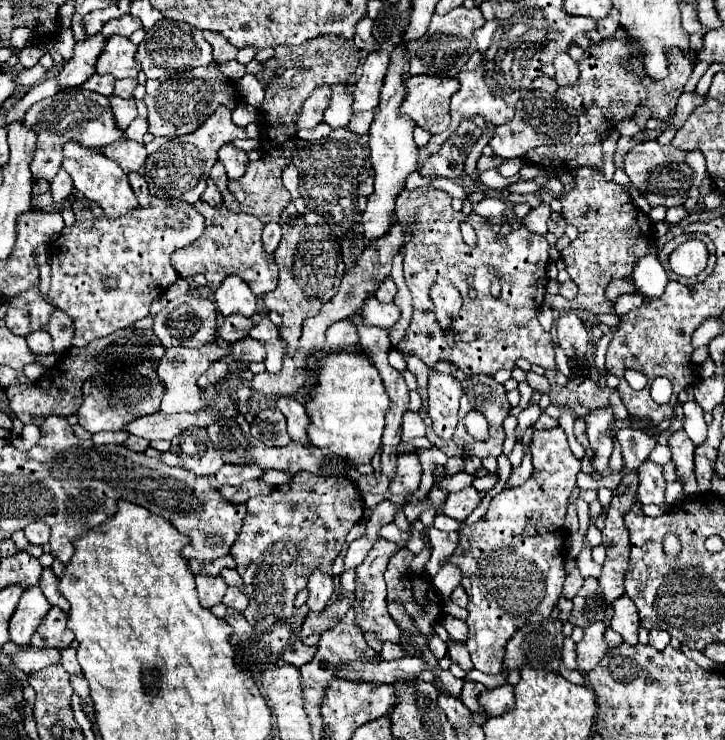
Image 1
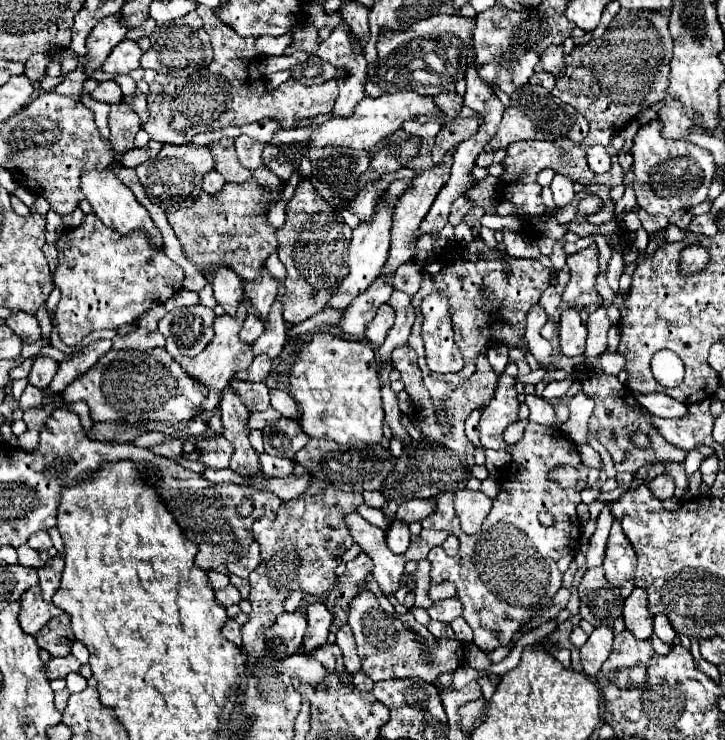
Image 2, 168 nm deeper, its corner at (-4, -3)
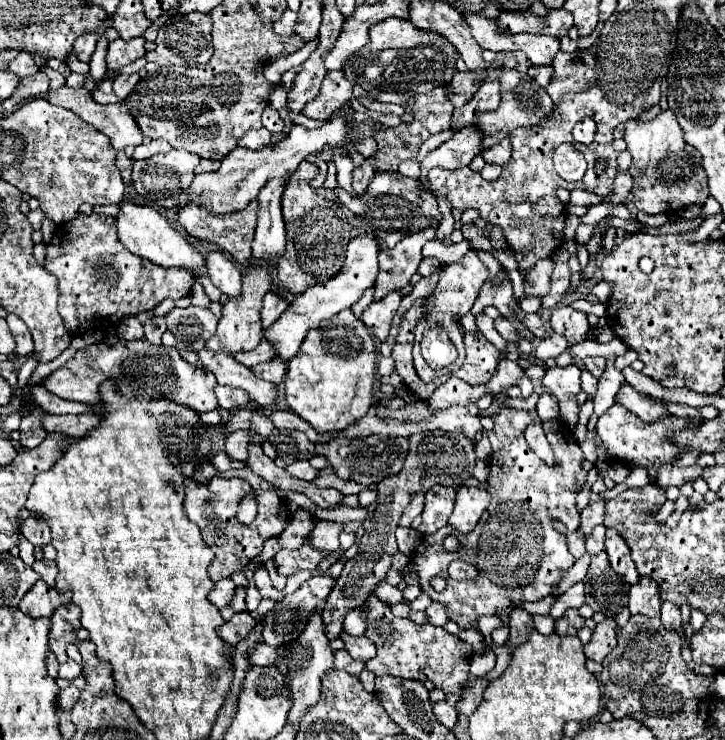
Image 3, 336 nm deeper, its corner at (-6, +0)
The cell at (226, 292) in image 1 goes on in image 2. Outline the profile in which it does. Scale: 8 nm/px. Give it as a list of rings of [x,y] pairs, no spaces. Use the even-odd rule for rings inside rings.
[[[220,267],[212,275],[212,287],[216,301],[224,307],[228,315],[236,315],[236,307],[244,297],[244,279],[240,279],[230,267]]]

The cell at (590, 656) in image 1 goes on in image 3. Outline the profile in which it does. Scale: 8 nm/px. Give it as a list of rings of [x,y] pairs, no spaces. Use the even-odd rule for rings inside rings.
[[[606,618],[596,626],[592,640],[584,646],[584,652],[590,660],[602,662],[614,646],[616,646],[616,622],[612,618]]]

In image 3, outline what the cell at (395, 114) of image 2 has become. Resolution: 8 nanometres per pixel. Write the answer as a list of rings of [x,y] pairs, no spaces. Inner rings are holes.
[[[348,116],[336,118],[326,122],[318,130],[308,130],[306,126],[294,126],[290,136],[284,138],[276,146],[266,146],[262,150],[248,150],[248,148],[236,148],[228,156],[220,160],[220,168],[210,174],[198,174],[190,188],[188,188],[188,202],[192,204],[202,204],[208,212],[214,214],[230,214],[236,210],[246,208],[252,200],[258,198],[260,188],[268,182],[272,176],[282,176],[282,174],[292,174],[300,160],[304,160],[308,154],[316,154],[322,150],[322,146],[332,146],[332,148],[342,148],[344,138],[350,134],[350,124]]]

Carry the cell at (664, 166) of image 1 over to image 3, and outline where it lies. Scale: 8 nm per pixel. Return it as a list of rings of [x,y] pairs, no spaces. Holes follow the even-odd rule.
[[[664,110],[656,118],[648,122],[628,120],[626,122],[626,150],[632,154],[630,176],[634,180],[632,200],[638,210],[646,214],[668,214],[670,210],[678,210],[688,204],[702,206],[708,192],[706,172],[700,164],[700,152],[690,148],[682,138],[682,128],[676,122],[674,112]]]

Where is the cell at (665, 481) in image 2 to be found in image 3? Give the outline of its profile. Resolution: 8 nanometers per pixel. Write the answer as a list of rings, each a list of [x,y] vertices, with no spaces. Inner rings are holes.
[[[666,464],[662,468],[660,476],[660,486],[667,489],[668,486],[684,486],[686,482],[694,482],[696,478],[702,476],[702,466],[676,466],[676,464]]]

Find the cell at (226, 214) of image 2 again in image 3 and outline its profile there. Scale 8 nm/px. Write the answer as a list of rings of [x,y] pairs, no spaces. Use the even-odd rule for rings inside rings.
[[[250,202],[250,206],[246,206],[240,212],[224,214],[224,216],[212,216],[202,206],[188,204],[188,206],[178,210],[178,222],[184,226],[184,230],[190,236],[194,236],[198,240],[214,242],[216,246],[220,246],[220,250],[228,252],[238,264],[244,264],[250,258],[250,254],[252,254],[250,246],[252,246],[254,230],[256,230],[256,210],[258,210],[258,202]]]

